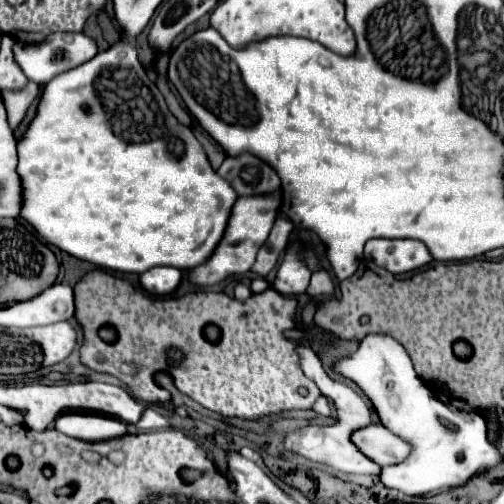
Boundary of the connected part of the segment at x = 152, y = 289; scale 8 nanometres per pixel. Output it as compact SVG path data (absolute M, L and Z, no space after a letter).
M155 267L155 269L149 269L145 271L139 281L141 281L141 287L151 293L151 295L169 295L177 289L177 285L181 283L181 277L183 273L175 267Z

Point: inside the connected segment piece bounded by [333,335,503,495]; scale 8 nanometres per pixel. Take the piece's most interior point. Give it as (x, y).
(409, 409)

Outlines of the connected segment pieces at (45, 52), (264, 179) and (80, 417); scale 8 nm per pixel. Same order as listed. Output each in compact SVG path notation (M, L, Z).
M53 33L43 43L35 43L35 45L15 43L15 47L13 47L15 61L21 65L23 73L27 75L27 79L35 81L37 85L45 85L55 75L93 59L97 55L97 51L99 49L97 49L95 39L85 35L85 33Z
M243 153L239 157L227 157L217 171L231 183L239 197L243 195L271 195L281 187L277 173L261 159Z
M63 413L55 419L55 429L83 441L105 441L127 433L123 421L97 413Z

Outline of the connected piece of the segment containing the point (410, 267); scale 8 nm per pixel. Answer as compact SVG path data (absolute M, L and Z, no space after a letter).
M369 239L364 257L395 275L415 271L433 261L427 245L415 239Z

